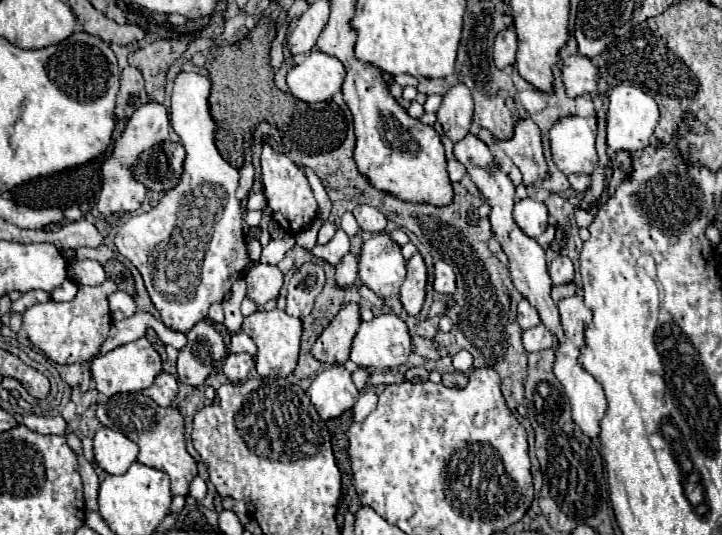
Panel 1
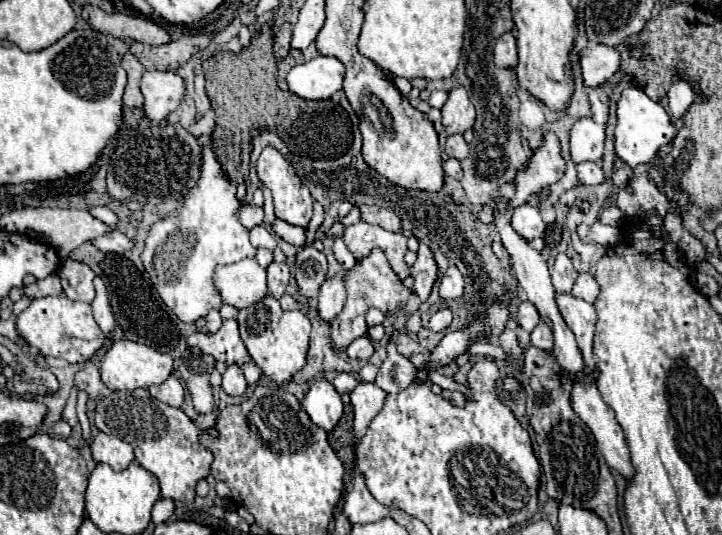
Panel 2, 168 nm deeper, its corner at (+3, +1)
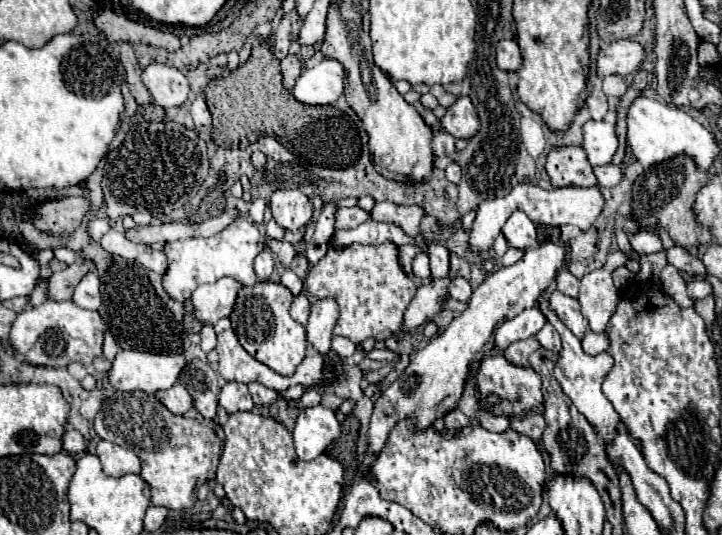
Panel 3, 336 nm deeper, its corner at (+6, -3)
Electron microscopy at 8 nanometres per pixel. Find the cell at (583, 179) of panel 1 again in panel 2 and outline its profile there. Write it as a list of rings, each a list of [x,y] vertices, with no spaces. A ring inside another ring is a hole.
[[[579,163],[577,165],[577,171],[579,171],[579,179],[585,183],[585,185],[601,185],[607,181],[607,175],[603,171],[603,167],[599,163]]]

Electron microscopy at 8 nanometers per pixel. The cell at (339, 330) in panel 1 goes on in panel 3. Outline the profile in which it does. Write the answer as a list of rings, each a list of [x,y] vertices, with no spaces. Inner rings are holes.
[[[392,243],[382,245],[350,245],[346,249],[330,247],[328,253],[308,269],[308,291],[314,297],[334,297],[340,305],[340,317],[334,335],[342,335],[356,345],[374,337],[384,341],[402,327],[402,315],[414,299],[416,285],[404,275],[398,263],[398,249]]]

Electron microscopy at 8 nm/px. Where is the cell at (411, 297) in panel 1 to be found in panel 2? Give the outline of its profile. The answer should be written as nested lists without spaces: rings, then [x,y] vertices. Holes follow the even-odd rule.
[[[419,243],[419,253],[417,253],[417,261],[415,265],[411,267],[411,275],[415,279],[415,287],[413,291],[419,295],[421,301],[427,301],[431,289],[433,289],[433,283],[437,281],[437,263],[435,263],[435,257],[433,257],[433,251],[429,249],[427,243]]]

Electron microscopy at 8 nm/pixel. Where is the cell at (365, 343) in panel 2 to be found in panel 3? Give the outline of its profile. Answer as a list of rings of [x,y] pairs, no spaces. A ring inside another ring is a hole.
[[[334,337],[334,339],[332,339],[332,349],[334,349],[342,359],[346,359],[346,357],[352,357],[352,355],[354,355],[356,345],[354,345],[350,339],[346,339],[346,337]]]

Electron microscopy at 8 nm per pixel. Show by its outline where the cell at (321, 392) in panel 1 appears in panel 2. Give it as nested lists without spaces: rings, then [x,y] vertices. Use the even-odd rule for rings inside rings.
[[[315,381],[305,393],[301,407],[305,409],[309,419],[325,431],[333,431],[343,415],[341,397],[337,395],[337,391],[333,391],[333,385],[329,381]]]

